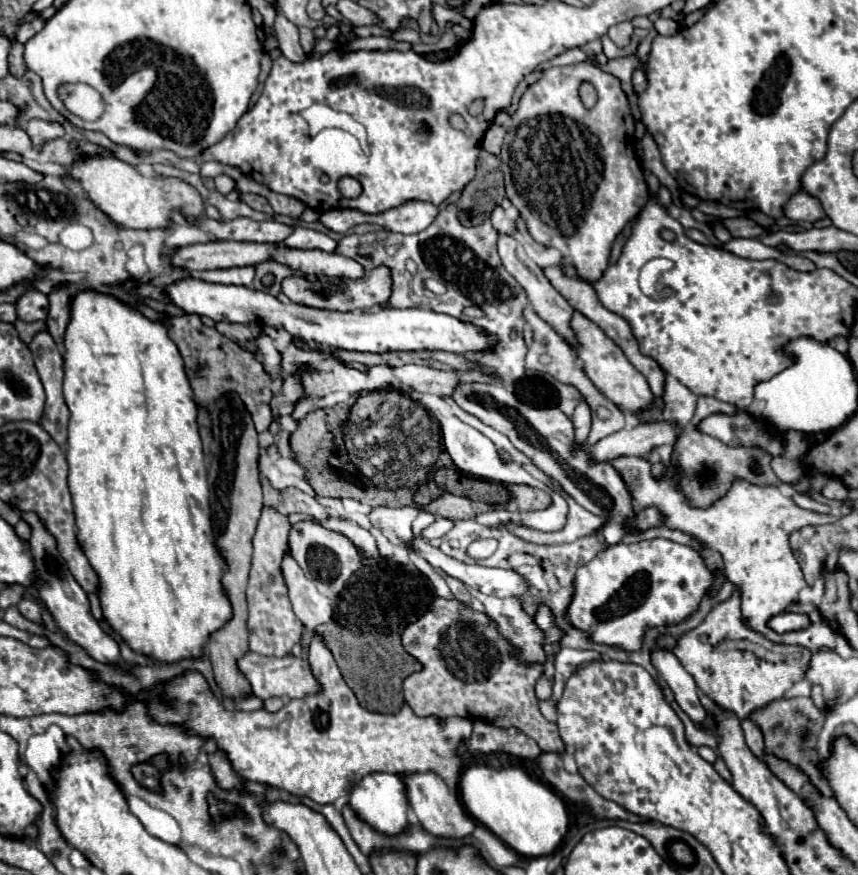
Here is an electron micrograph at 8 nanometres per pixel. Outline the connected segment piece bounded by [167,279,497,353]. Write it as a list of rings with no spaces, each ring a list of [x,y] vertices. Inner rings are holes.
[[[183,279],[167,287],[169,299],[181,307],[185,313],[207,315],[213,321],[273,327],[291,333],[295,339],[313,341],[317,345],[327,345],[333,349],[347,351],[369,351],[369,353],[387,353],[387,351],[451,351],[451,353],[489,353],[497,345],[497,337],[475,323],[455,319],[451,315],[435,313],[431,309],[373,309],[373,311],[327,311],[313,309],[297,303],[283,303],[273,295],[255,291],[251,287],[207,283],[199,279]]]

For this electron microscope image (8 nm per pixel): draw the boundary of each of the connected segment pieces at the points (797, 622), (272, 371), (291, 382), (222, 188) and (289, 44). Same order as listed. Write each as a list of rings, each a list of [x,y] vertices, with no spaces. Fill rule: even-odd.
[[[783,613],[771,619],[769,623],[777,633],[787,633],[787,631],[799,631],[811,625],[811,619],[807,613]]]
[[[261,331],[259,339],[257,339],[257,347],[259,347],[259,353],[261,353],[261,363],[265,365],[265,371],[271,377],[275,377],[277,373],[281,373],[281,355],[275,349],[273,339],[265,331]]]
[[[285,375],[283,377],[283,389],[273,397],[273,415],[279,415],[279,403],[281,401],[297,401],[303,395],[299,385],[299,375]]]
[[[217,175],[217,177],[215,177],[215,187],[217,187],[219,193],[227,195],[229,191],[235,189],[235,181],[233,181],[229,175]]]
[[[277,13],[273,27],[275,27],[275,37],[279,41],[279,49],[287,59],[291,61],[303,61],[303,57],[307,59],[305,51],[299,45],[299,29],[293,23],[289,23],[281,13]]]

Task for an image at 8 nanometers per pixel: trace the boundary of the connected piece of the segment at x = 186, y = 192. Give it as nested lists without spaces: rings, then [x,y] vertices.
[[[87,157],[79,161],[75,167],[67,171],[73,179],[77,179],[89,199],[115,223],[127,229],[159,229],[169,225],[175,211],[181,211],[185,217],[195,219],[205,213],[203,197],[181,179],[171,177],[143,177],[129,163],[107,157]]]

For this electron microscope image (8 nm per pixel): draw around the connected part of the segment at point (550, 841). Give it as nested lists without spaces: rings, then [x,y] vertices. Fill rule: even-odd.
[[[471,765],[461,773],[461,801],[469,815],[489,827],[501,841],[519,855],[541,857],[557,849],[569,827],[569,815],[563,799],[547,785],[531,779],[521,767],[491,769]]]

